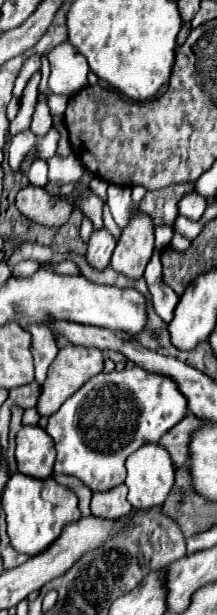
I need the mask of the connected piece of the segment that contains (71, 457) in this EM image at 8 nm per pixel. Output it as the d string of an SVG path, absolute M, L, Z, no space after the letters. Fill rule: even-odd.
M141 366L121 372L101 372L85 382L63 406L49 416L47 434L55 440L57 460L53 474L77 476L93 492L105 492L125 482L125 460L143 442L159 442L187 414L187 400L165 376L151 374Z

